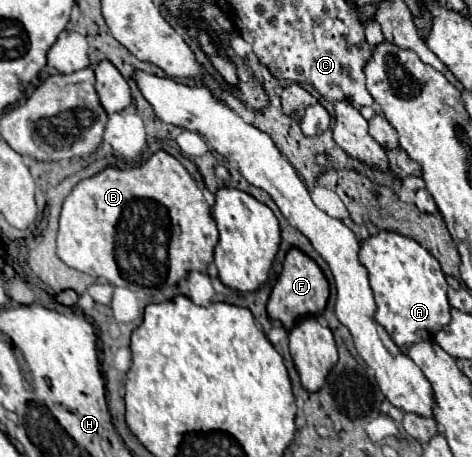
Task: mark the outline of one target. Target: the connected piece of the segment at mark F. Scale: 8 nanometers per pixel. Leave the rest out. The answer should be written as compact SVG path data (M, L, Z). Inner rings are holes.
M291 248L285 256L283 272L277 284L273 286L267 302L269 316L275 320L281 320L281 324L289 330L301 316L319 316L325 310L327 298L329 298L329 282L323 270L305 252L301 252L299 248Z

